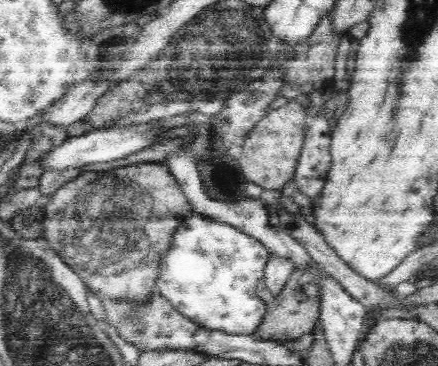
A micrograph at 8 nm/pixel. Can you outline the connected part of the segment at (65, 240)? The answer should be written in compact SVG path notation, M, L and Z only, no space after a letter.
M152 162L131 164L113 170L83 172L58 188L44 207L45 231L41 237L100 299L129 297L130 301L146 301L154 291L162 258L170 251L174 232L190 213L190 200L168 166Z

